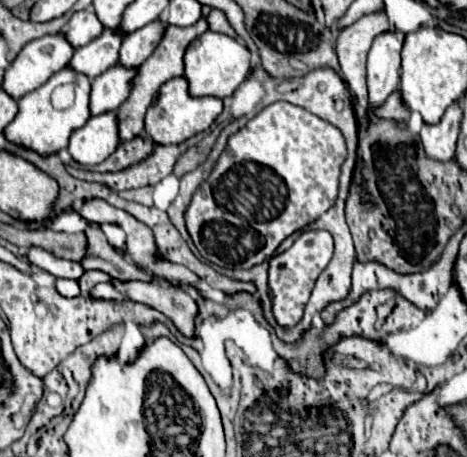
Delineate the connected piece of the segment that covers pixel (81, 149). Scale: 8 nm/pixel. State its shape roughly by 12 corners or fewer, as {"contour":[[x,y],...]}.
{"contour":[[113,113],[91,117],[67,151],[81,165],[105,161],[119,143]]}

